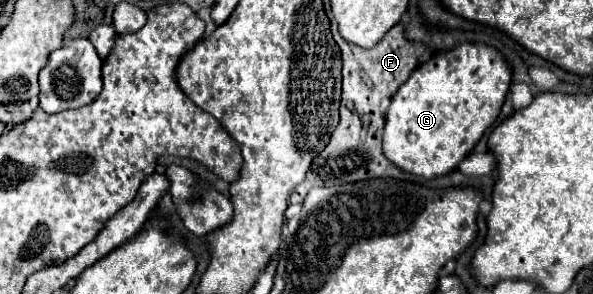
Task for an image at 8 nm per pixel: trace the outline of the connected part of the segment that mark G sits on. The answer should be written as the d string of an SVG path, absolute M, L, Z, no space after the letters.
M461 43L419 65L393 95L385 115L383 153L401 171L435 179L451 173L495 123L511 85L511 67L483 43Z

